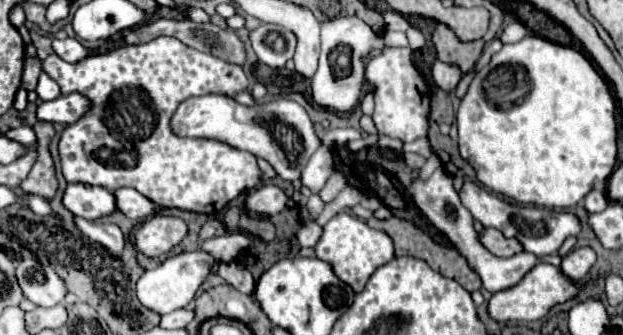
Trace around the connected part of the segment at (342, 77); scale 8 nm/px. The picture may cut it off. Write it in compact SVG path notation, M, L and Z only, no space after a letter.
M336 16L334 20L322 22L320 40L322 40L322 50L320 50L318 70L312 76L312 100L318 106L324 106L332 112L350 112L360 102L360 86L364 82L364 66L366 66L362 58L368 56L368 52L378 46L378 36L372 32L372 28L364 20L356 16Z

